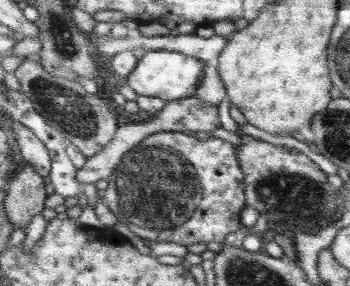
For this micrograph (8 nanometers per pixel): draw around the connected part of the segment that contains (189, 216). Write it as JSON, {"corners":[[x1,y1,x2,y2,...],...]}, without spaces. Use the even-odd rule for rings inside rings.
{"corners":[[160,132,147,138,147,141,141,142,131,153,126,155,122,164,115,170,112,176,108,179,109,187,105,192,105,204,107,204,117,220,128,226,131,232,134,232,144,240,151,240,157,242,177,242,183,243,186,249,202,249,204,244,214,240,215,242,221,242,229,232,239,231,239,214,245,206,245,197,243,196,243,190,246,190,245,172,242,170,242,166,237,156,237,146,231,144,231,142,225,142,219,138,207,138,207,140,199,140,193,138,193,136,187,136,183,132]]}

